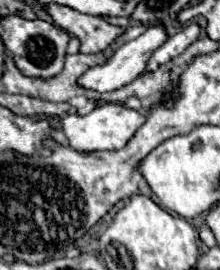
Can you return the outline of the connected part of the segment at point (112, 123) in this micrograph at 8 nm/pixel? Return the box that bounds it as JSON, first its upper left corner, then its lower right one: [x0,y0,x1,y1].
[62,103,144,153]

